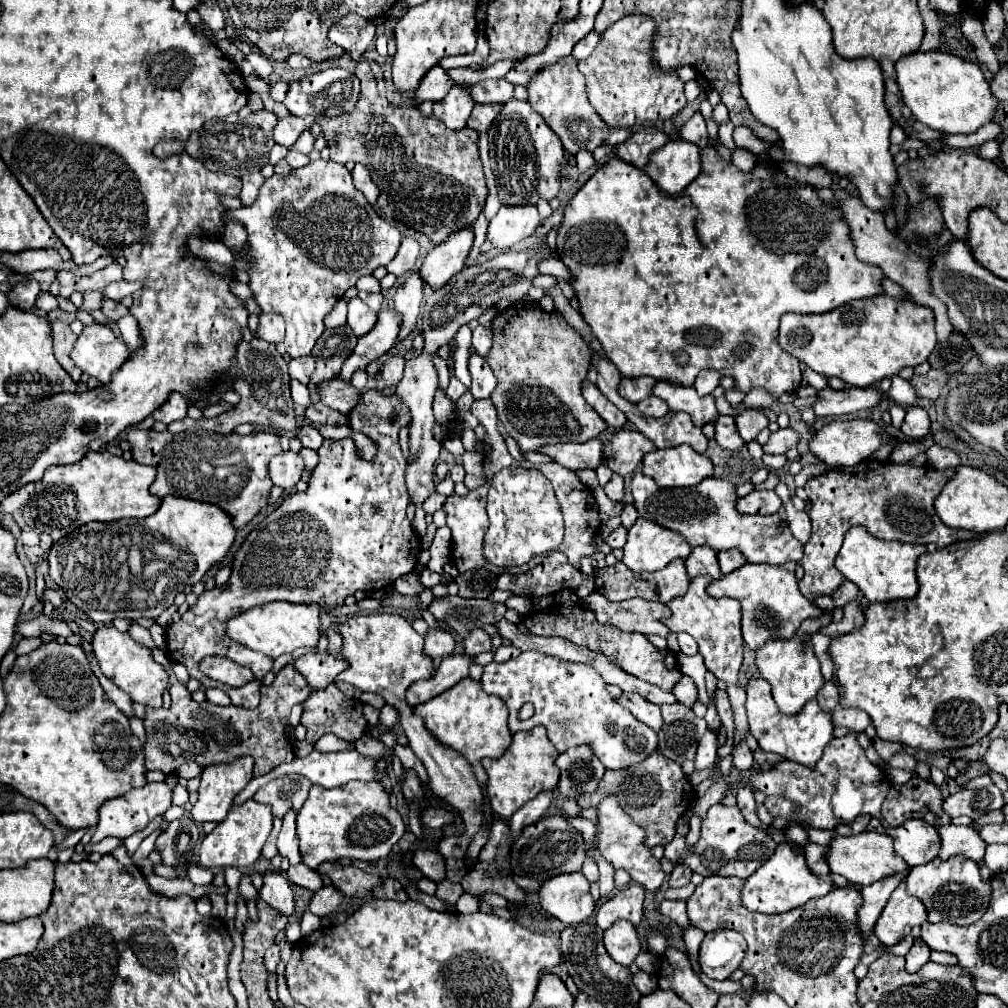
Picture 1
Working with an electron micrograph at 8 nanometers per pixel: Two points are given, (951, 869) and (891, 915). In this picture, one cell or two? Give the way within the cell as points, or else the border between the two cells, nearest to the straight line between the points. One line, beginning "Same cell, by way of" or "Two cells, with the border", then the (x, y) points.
Two cells, with the border (904, 882), (906, 883), (906, 892), (920, 899), (921, 903), (925, 906), (928, 920)

